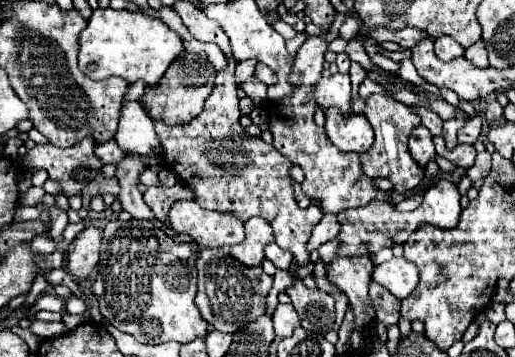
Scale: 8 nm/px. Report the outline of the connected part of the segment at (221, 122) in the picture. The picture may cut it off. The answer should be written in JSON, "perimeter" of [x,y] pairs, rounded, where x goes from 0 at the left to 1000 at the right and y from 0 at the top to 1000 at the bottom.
{"perimeter":[[[373,53],[365,64],[365,81],[373,87],[373,98],[384,92],[388,115],[419,120],[431,137],[443,182],[439,193],[423,199],[416,255],[404,272],[396,311],[377,339],[346,356],[326,356],[315,339],[299,339],[303,373],[315,401],[318,457],[365,524],[373,524],[373,535],[381,541],[381,569],[388,569],[388,580],[423,597],[443,591],[470,619],[482,619],[493,602],[524,619],[536,681],[559,697],[579,725],[583,742],[594,742],[598,737],[594,681],[610,630],[625,613],[625,591],[617,580],[598,585],[579,580],[567,529],[571,501],[563,496],[567,468],[563,445],[540,429],[532,406],[513,401],[505,384],[474,378],[454,238],[458,165],[450,154],[443,104],[431,92],[431,76],[419,59],[404,70],[400,59],[392,64],[388,53]]]}

